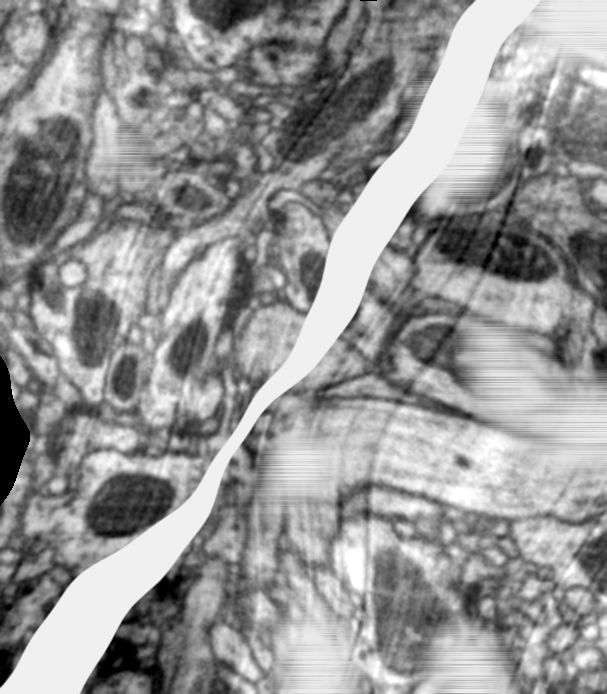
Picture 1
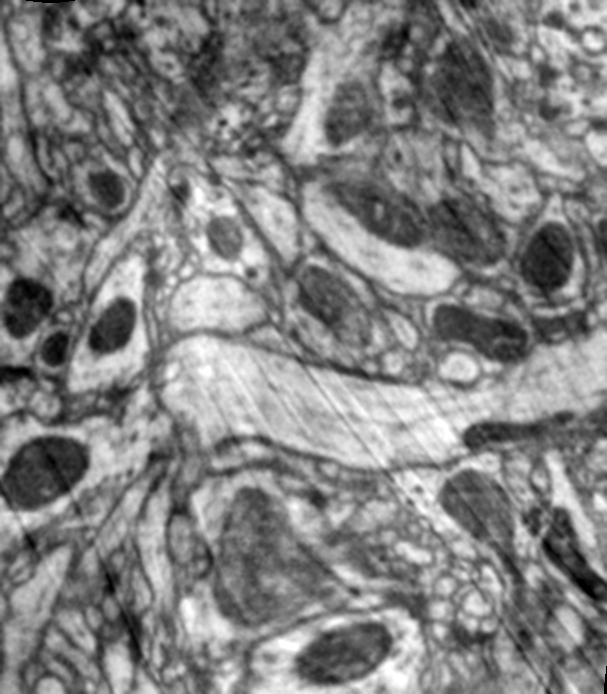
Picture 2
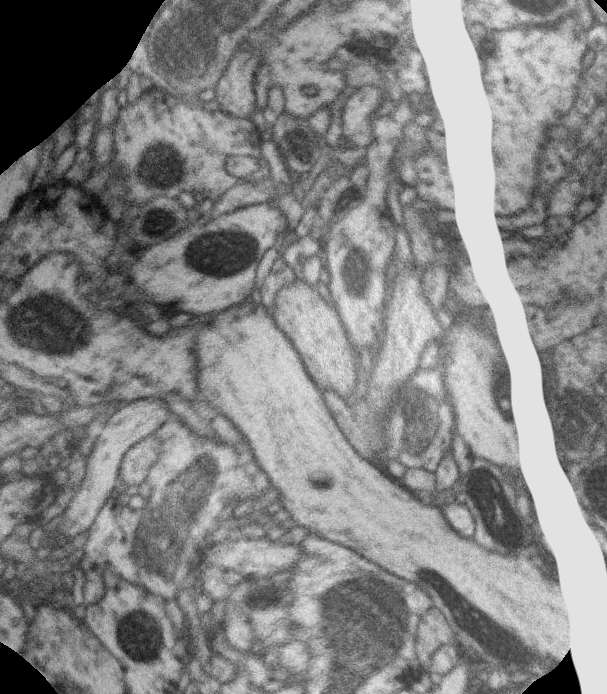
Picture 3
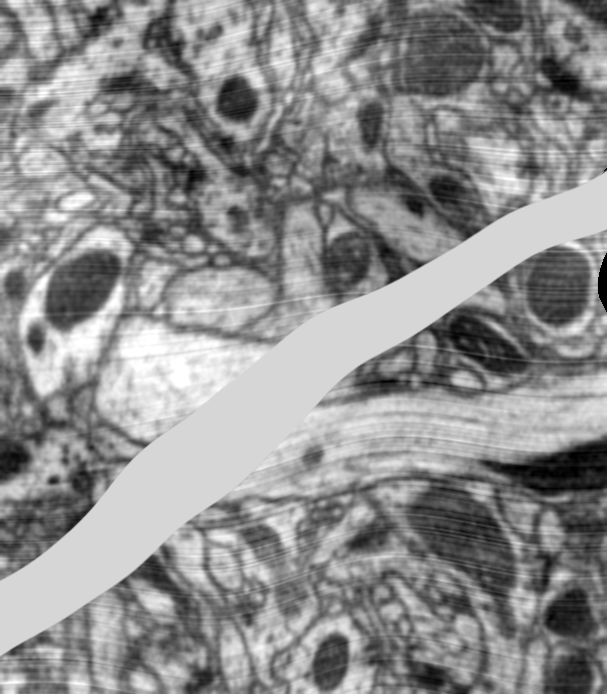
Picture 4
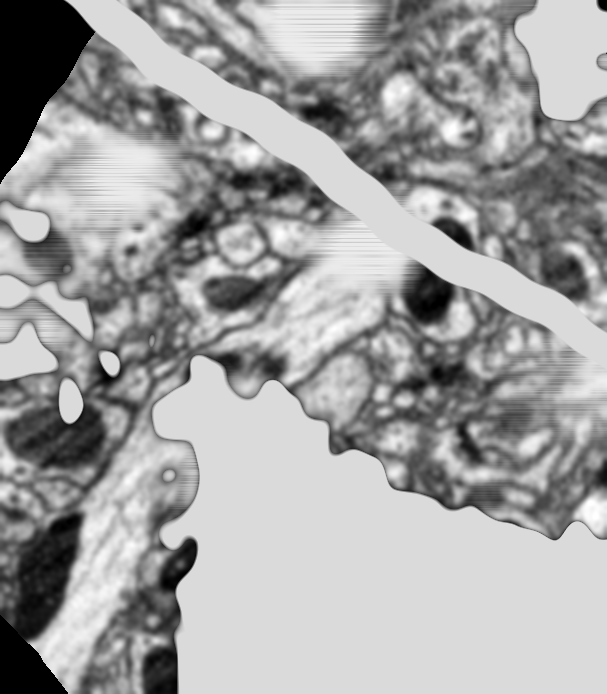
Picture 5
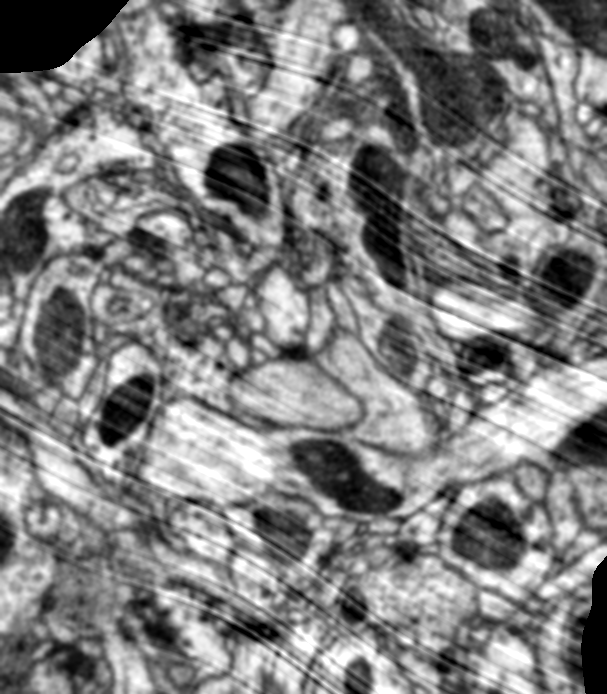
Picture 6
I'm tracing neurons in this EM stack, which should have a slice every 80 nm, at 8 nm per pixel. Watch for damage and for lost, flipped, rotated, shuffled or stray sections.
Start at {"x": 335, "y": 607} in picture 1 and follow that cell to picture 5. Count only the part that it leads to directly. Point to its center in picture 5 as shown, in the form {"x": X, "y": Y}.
{"x": 240, "y": 245}

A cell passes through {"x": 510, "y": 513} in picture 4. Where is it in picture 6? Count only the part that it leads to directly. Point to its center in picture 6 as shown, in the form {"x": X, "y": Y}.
{"x": 532, "y": 481}

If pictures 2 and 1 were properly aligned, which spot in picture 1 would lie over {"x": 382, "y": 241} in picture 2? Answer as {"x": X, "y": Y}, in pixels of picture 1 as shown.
{"x": 525, "y": 282}

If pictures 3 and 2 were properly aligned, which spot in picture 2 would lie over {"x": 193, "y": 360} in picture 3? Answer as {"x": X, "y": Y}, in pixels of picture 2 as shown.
{"x": 161, "y": 419}

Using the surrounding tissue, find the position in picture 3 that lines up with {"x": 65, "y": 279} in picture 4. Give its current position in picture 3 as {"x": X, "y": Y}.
{"x": 208, "y": 243}

